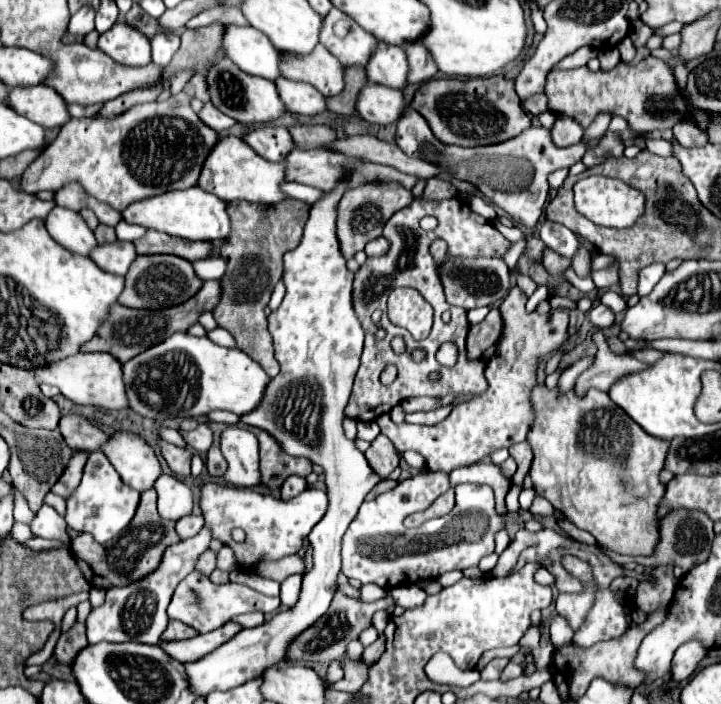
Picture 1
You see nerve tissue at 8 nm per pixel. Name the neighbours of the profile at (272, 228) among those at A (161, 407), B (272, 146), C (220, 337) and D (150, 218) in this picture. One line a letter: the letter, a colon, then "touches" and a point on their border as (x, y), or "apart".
A: touches (255, 361)
B: apart
C: touches (230, 333)
D: touches (230, 221)

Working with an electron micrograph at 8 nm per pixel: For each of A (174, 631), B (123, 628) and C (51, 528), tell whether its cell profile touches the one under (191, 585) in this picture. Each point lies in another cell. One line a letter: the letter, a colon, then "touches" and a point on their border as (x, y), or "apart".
A: touches (184, 623)
B: touches (174, 592)
C: apart

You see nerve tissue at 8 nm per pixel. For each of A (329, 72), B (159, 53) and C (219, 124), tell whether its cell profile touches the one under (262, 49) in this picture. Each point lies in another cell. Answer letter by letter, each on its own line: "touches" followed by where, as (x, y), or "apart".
A: touches (281, 65)
B: apart
C: apart

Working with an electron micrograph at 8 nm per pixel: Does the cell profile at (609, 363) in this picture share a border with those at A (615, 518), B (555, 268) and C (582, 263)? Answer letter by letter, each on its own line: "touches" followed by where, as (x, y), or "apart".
A: touches (588, 390)
B: apart
C: apart

